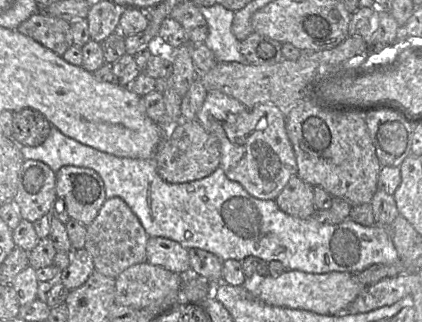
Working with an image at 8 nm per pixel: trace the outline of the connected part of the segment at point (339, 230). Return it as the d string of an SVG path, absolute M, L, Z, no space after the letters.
M54 126L39 146L18 146L25 160L41 161L54 172L63 166L94 170L104 183L106 198L121 198L149 237L164 237L186 249L208 251L222 262L255 256L267 263L279 261L287 270L324 274L334 271L358 273L371 265L399 261L387 228L376 224L363 226L351 219L339 224L323 224L310 217L289 215L278 207L275 200L251 196L241 184L229 180L220 167L199 180L168 183L158 175L153 158L117 157L79 143Z

